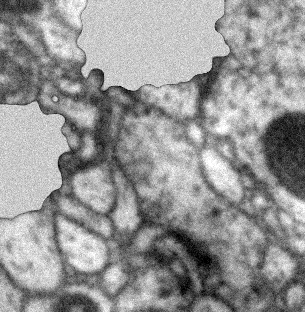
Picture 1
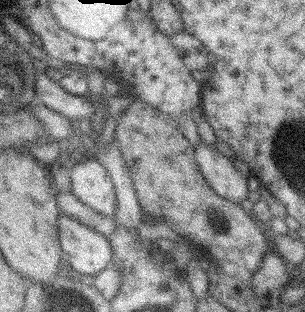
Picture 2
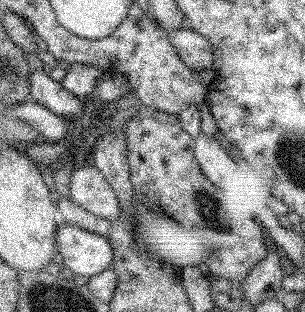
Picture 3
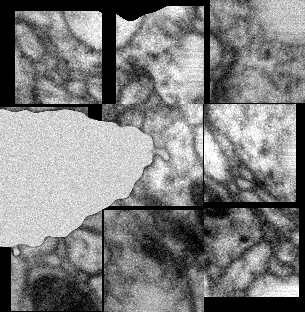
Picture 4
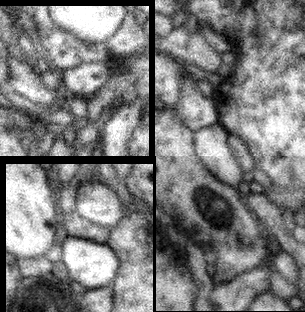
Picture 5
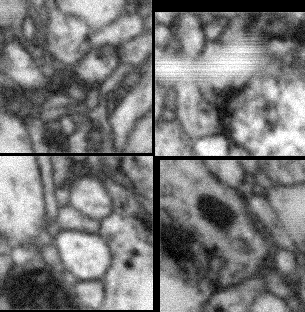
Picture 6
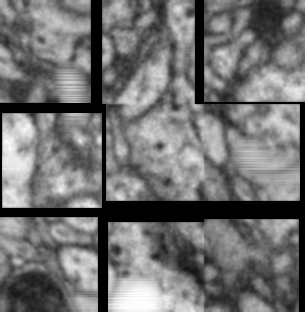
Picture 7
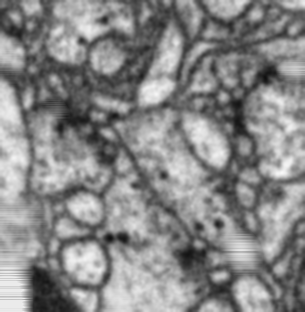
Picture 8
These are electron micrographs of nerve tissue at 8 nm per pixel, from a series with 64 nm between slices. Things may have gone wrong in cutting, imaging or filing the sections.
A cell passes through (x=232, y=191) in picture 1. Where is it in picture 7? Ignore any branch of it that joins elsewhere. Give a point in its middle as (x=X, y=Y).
(x=209, y=133)

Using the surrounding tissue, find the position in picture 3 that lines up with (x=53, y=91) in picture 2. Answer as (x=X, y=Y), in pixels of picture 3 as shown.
(x=53, y=93)

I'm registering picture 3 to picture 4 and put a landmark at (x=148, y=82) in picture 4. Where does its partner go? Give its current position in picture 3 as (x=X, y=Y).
(x=127, y=77)

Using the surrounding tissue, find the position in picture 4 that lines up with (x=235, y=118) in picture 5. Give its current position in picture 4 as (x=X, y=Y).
(x=221, y=110)

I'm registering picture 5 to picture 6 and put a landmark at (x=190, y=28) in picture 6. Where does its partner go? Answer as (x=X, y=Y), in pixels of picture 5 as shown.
(x=190, y=17)

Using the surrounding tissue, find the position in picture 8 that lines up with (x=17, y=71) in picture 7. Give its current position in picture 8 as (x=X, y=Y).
(x=27, y=74)

